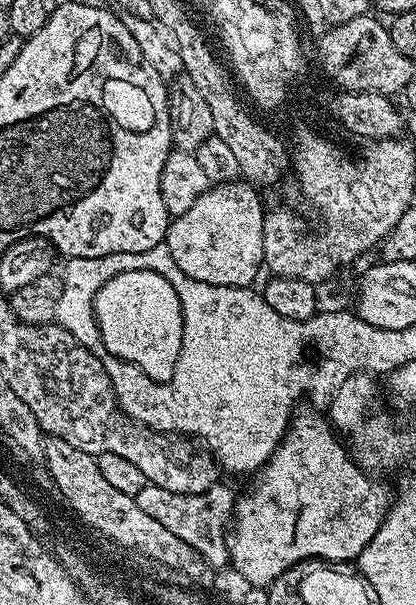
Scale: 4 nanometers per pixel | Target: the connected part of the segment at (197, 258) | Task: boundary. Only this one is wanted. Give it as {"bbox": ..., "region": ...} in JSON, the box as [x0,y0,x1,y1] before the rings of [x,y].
{"bbox":[164,179,266,287],"region":[[[239,179],[221,182],[211,186],[184,215],[173,218],[166,231],[164,244],[172,251],[172,259],[176,259],[176,267],[184,271],[192,279],[200,283],[212,283],[224,287],[250,287],[255,283],[258,272],[263,272],[264,262],[264,219],[266,213],[262,209],[262,201],[258,198],[259,190],[250,182]]]}

